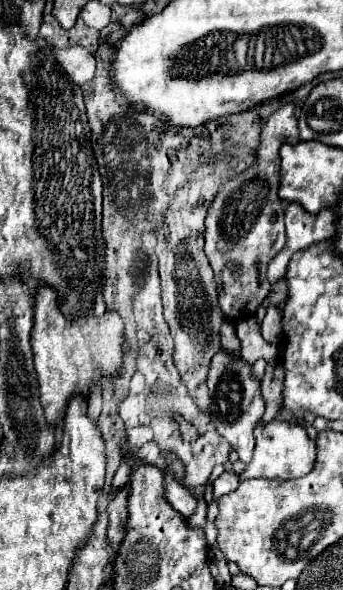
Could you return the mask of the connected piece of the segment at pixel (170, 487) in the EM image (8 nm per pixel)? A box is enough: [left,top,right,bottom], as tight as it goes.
[164,479,196,517]

